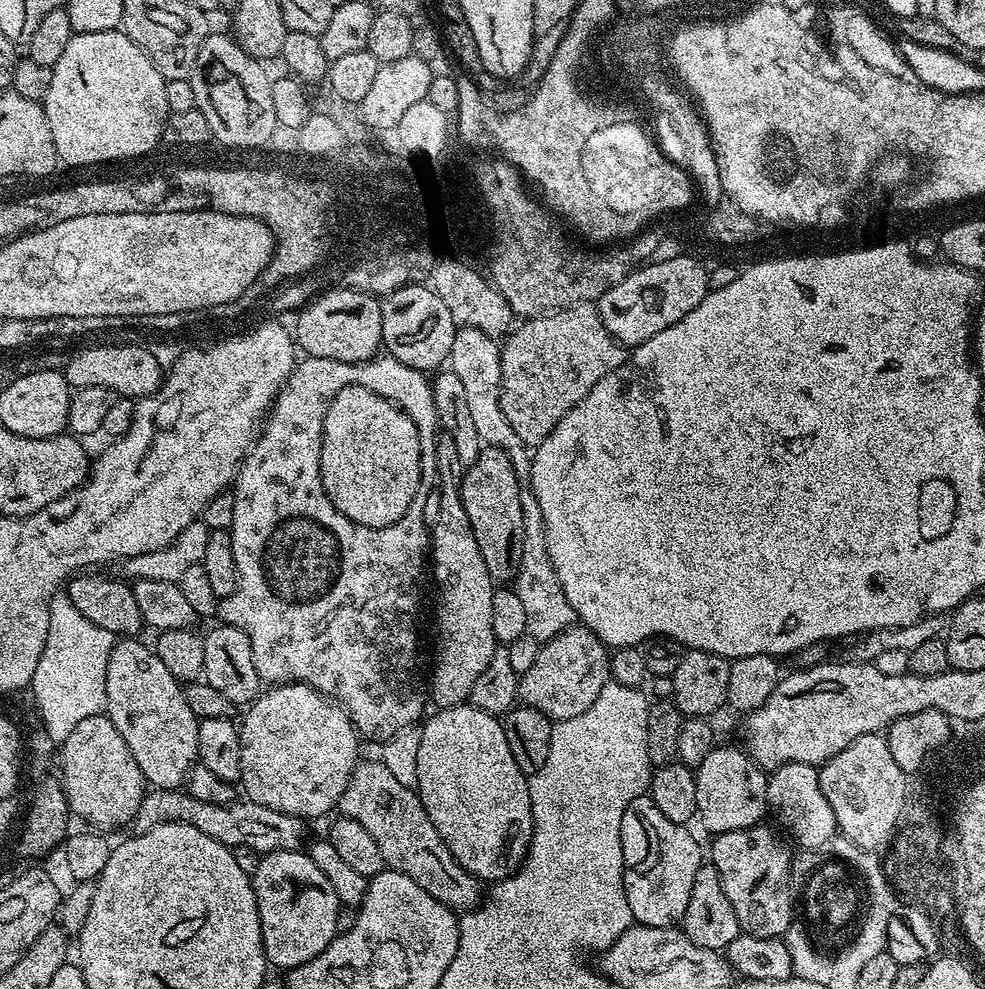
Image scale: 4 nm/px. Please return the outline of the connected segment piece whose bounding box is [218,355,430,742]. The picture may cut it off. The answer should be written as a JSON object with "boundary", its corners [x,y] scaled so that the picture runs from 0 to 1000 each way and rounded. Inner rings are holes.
{"boundary":[[[310,359],[302,367],[301,373],[296,375],[291,386],[285,390],[284,397],[280,399],[280,404],[267,426],[266,436],[261,440],[260,448],[252,454],[251,461],[244,468],[244,475],[238,486],[238,524],[234,537],[238,552],[238,568],[242,572],[242,588],[238,601],[222,608],[221,623],[226,630],[238,633],[252,642],[254,653],[258,657],[258,677],[262,677],[265,689],[269,693],[279,694],[302,690],[313,692],[324,698],[327,703],[335,704],[338,708],[348,712],[366,745],[375,744],[378,748],[391,750],[402,741],[417,737],[422,732],[421,728],[425,729],[431,723],[432,684],[431,680],[430,684],[426,680],[426,643],[421,639],[421,635],[422,618],[426,615],[426,589],[429,588],[430,582],[432,586],[432,567],[437,562],[437,535],[429,528],[429,514],[417,511],[411,522],[399,531],[385,536],[372,536],[368,531],[353,524],[351,520],[345,519],[328,493],[328,485],[325,482],[325,456],[327,455],[329,424],[336,404],[345,394],[357,388],[357,382],[368,382],[368,386],[374,384],[374,380],[370,380],[374,376],[368,374],[368,370],[372,370],[372,364],[365,368],[356,368],[335,362]],[[319,417],[323,419],[321,421],[322,455],[307,455],[307,461],[298,461],[298,443],[303,443],[301,439],[305,439],[305,445],[309,443],[307,425],[309,423],[319,425]]]}

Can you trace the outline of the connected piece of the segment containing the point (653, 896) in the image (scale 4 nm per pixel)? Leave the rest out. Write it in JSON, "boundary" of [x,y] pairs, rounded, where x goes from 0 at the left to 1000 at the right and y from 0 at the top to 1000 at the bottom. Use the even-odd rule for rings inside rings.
{"boundary":[[[655,803],[644,807],[640,815],[631,823],[631,868],[634,869],[634,899],[636,912],[640,912],[643,931],[656,936],[680,938],[689,935],[696,924],[696,912],[701,912],[701,896],[705,896],[705,884],[709,884],[713,867],[711,853],[698,842],[699,838],[693,833],[680,831],[668,815],[664,815],[661,804]]]}

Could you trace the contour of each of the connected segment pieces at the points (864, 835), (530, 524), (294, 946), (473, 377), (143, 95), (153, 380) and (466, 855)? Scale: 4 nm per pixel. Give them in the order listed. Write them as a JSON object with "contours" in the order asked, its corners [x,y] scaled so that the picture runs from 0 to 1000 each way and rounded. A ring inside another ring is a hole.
{"contours":[[[[891,740],[875,742],[875,746],[867,746],[859,758],[831,774],[830,780],[835,802],[847,819],[852,844],[866,849],[873,857],[901,858],[924,805],[924,786],[919,777],[908,770],[901,747]]],[[[529,492],[528,507],[532,525],[532,543],[530,544],[530,566],[524,577],[522,597],[526,601],[526,606],[530,608],[530,614],[534,620],[535,642],[551,649],[561,647],[563,643],[569,643],[586,630],[585,618],[583,613],[579,613],[579,609],[575,609],[575,601],[566,588],[566,582],[562,580],[554,552],[552,525],[550,518],[546,516],[546,506],[542,504],[539,492]]],[[[312,860],[269,861],[254,889],[262,912],[268,967],[277,980],[307,977],[315,973],[315,969],[323,969],[323,965],[341,949],[341,933],[347,915],[339,904],[339,896],[335,896],[331,884],[323,880]]],[[[464,331],[459,359],[457,361],[457,375],[469,382],[473,394],[473,406],[477,410],[477,420],[481,431],[485,431],[485,439],[492,450],[508,453],[516,460],[522,471],[524,481],[529,487],[535,486],[540,467],[538,453],[522,439],[518,427],[514,427],[514,419],[510,419],[508,410],[508,391],[510,390],[510,366],[508,365],[509,349],[501,341],[495,340],[484,332]]],[[[126,31],[74,34],[63,59],[52,70],[51,91],[43,104],[58,159],[84,171],[90,166],[126,164],[155,153],[163,145],[172,115],[169,82],[154,60]]],[[[97,348],[94,352],[85,352],[70,362],[69,369],[64,369],[63,375],[70,393],[104,390],[122,402],[153,400],[161,394],[164,383],[164,372],[162,376],[157,358],[138,348]]],[[[477,710],[461,713],[459,716],[447,716],[441,720],[443,721],[439,725],[436,723],[429,729],[429,732],[431,731],[430,736],[425,737],[427,749],[424,753],[423,793],[420,797],[426,804],[426,810],[441,835],[441,839],[445,839],[449,851],[453,851],[457,863],[471,877],[471,880],[488,892],[513,890],[514,887],[528,881],[532,868],[536,865],[536,854],[540,852],[540,816],[538,815],[538,799],[536,798],[537,786],[526,775],[526,770],[522,770],[522,762],[518,762],[518,754],[514,750],[511,731],[505,725],[485,718]]]]}

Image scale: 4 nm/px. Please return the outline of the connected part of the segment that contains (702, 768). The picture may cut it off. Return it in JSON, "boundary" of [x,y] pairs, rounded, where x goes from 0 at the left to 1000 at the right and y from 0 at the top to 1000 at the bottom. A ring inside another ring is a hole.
{"boundary":[[[728,754],[713,766],[713,770],[705,779],[707,783],[707,825],[711,833],[722,843],[733,841],[744,841],[745,839],[757,839],[766,837],[773,832],[772,829],[777,824],[781,824],[781,815],[779,811],[779,793],[781,782],[772,774],[763,769],[762,764],[754,755],[734,756]]]}

